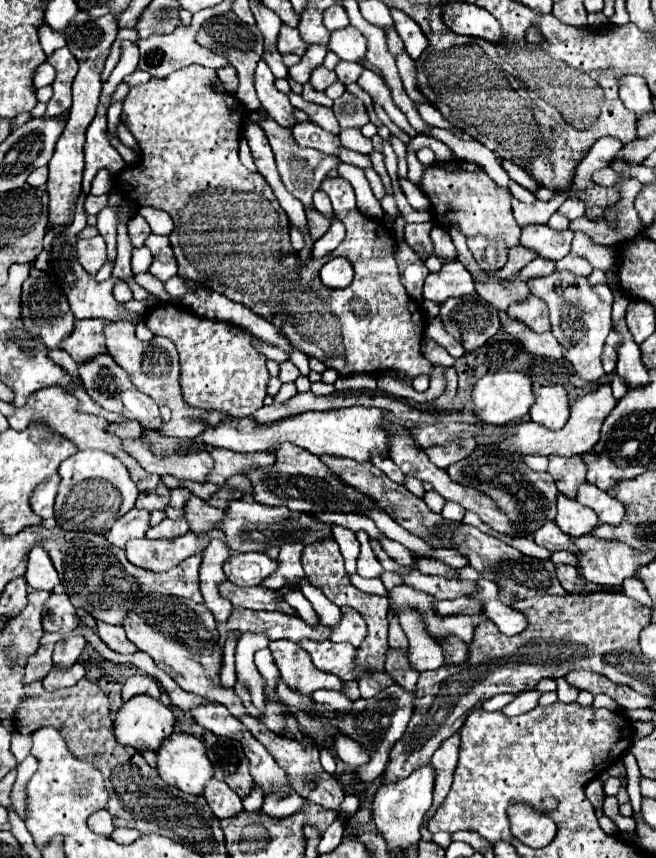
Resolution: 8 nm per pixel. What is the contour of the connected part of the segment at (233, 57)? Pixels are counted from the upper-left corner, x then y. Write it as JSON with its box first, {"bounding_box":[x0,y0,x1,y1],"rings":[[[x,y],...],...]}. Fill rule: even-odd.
{"bounding_box":[199,13,263,112],"rings":[[[235,13],[217,15],[217,17],[209,19],[209,21],[205,21],[203,29],[199,29],[199,45],[219,53],[221,57],[227,57],[227,61],[231,61],[231,65],[237,69],[239,86],[235,97],[244,105],[243,107],[250,112],[262,109],[253,85],[253,71],[255,71],[257,63],[259,63],[259,59],[263,55],[263,35],[259,33],[259,29],[255,25],[243,23]]]}

